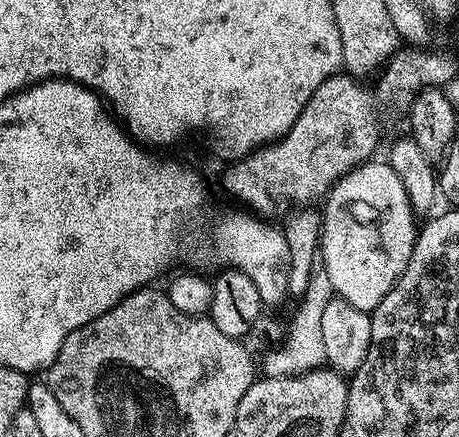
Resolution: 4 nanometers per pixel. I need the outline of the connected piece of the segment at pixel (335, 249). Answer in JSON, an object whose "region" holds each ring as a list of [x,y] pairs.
{"region":[[[371,159],[359,169],[354,169],[334,185],[324,199],[322,213],[322,240],[320,242],[320,260],[328,271],[328,279],[332,279],[332,287],[337,296],[344,298],[352,307],[360,307],[360,311],[370,313],[392,291],[392,287],[400,279],[402,272],[408,267],[408,259],[412,259],[414,239],[416,236],[416,210],[410,203],[410,196],[404,191],[404,183],[396,175],[396,171],[385,160]]]}

